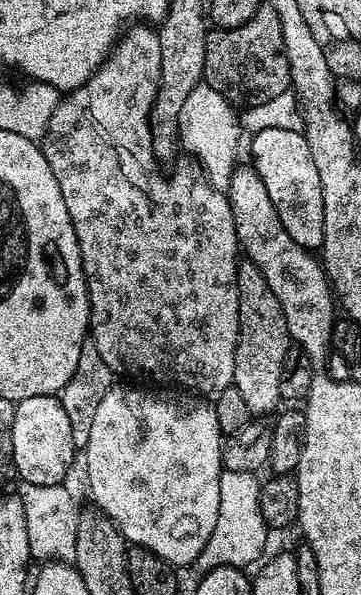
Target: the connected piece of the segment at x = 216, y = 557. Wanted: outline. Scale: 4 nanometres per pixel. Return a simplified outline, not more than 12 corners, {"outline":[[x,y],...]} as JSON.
{"outline":[[222,472],[219,519],[198,570],[262,560],[261,481]]}

